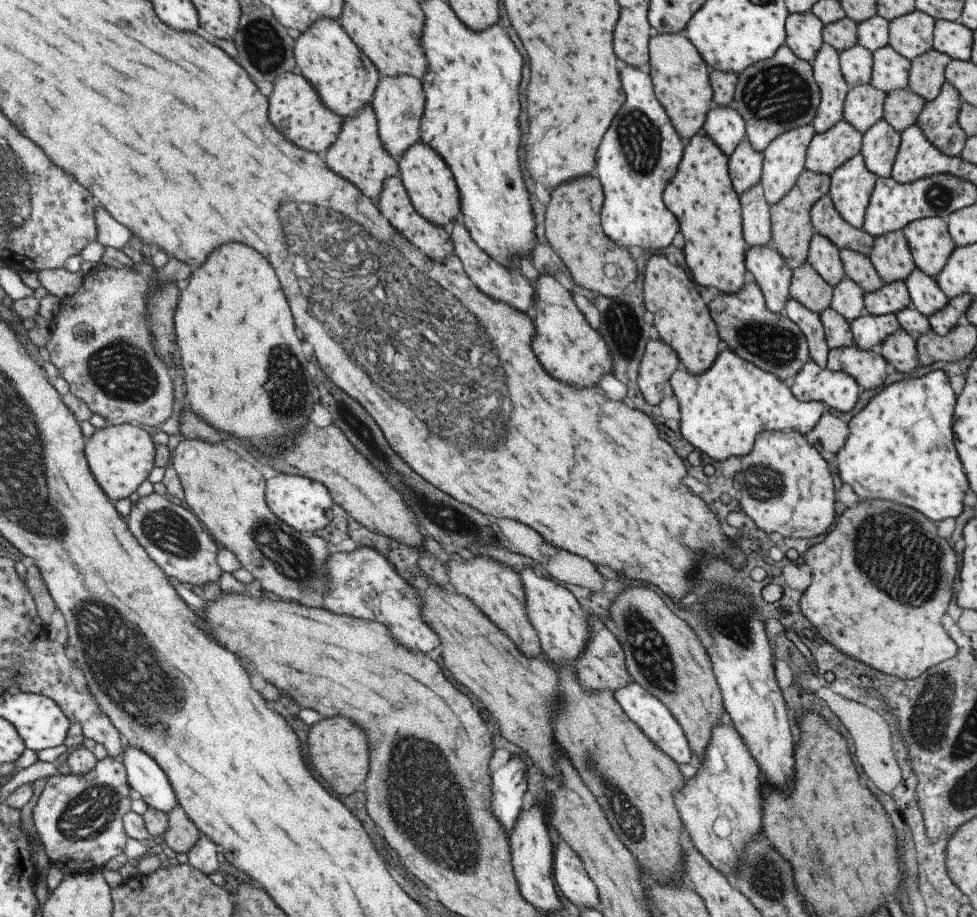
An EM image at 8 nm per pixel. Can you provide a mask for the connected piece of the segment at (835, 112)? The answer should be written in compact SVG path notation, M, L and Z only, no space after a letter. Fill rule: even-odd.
M821 43L810 65L820 92L811 123L815 133L822 133L842 119L842 104L849 86L840 71L838 52L828 44Z

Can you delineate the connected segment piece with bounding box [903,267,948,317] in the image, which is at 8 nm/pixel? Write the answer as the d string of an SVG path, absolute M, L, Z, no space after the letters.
M914 267L903 281L909 293L910 305L923 313L923 316L928 317L935 311L941 310L948 301L934 277L927 276L917 267Z

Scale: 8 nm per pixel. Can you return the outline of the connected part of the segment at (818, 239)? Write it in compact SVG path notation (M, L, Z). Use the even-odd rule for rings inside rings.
M813 233L808 244L806 262L830 287L834 287L844 277L838 252L838 248L828 238Z

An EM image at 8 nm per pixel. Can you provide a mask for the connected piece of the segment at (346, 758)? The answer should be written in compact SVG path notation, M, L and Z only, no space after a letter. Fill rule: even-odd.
M326 717L309 727L309 762L313 770L331 786L335 794L353 794L367 776L367 738L351 720Z

